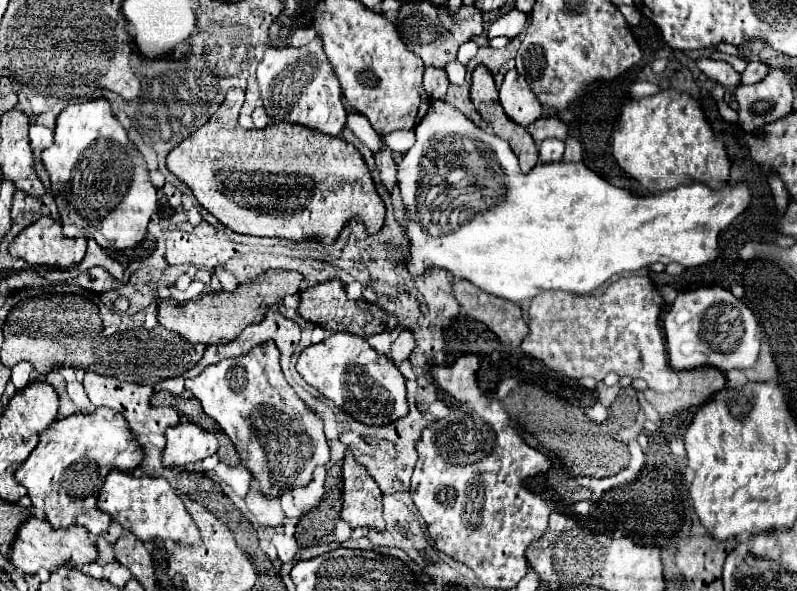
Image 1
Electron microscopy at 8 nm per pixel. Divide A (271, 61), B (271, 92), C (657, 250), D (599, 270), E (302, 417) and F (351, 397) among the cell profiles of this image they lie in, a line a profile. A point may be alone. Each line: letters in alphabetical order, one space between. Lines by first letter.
A B
C D
E
F

